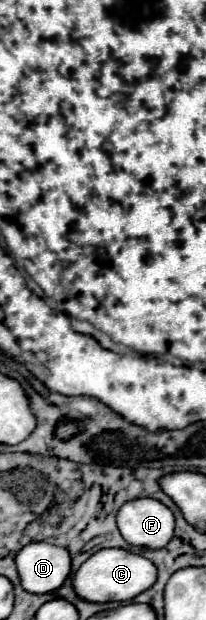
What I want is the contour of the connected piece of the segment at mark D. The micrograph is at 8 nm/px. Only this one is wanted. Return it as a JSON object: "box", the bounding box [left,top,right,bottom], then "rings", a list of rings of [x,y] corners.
{"box":[16,543,70,593],"rings":[[[30,543],[16,555],[20,585],[28,593],[50,593],[58,589],[70,573],[66,549],[50,543]]]}

